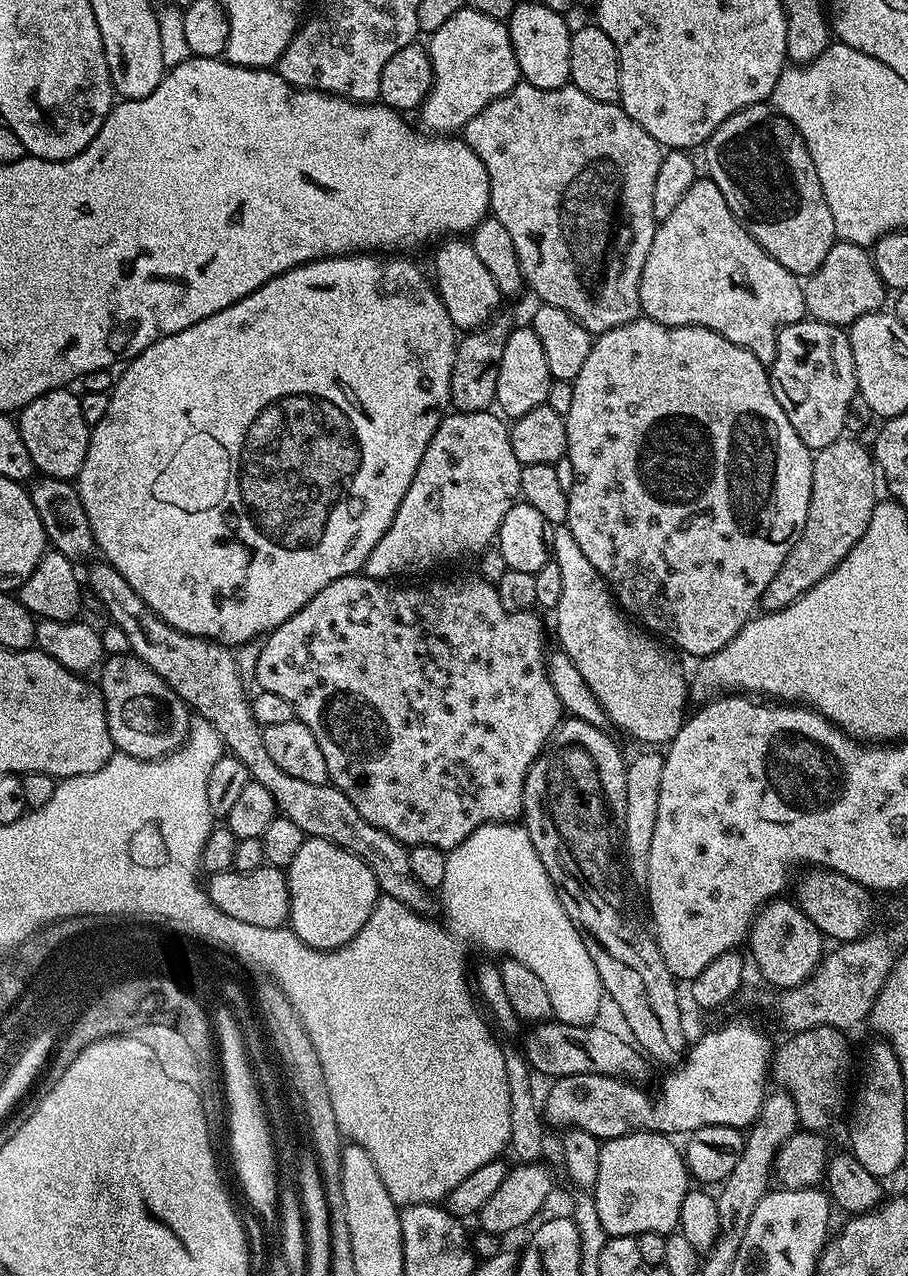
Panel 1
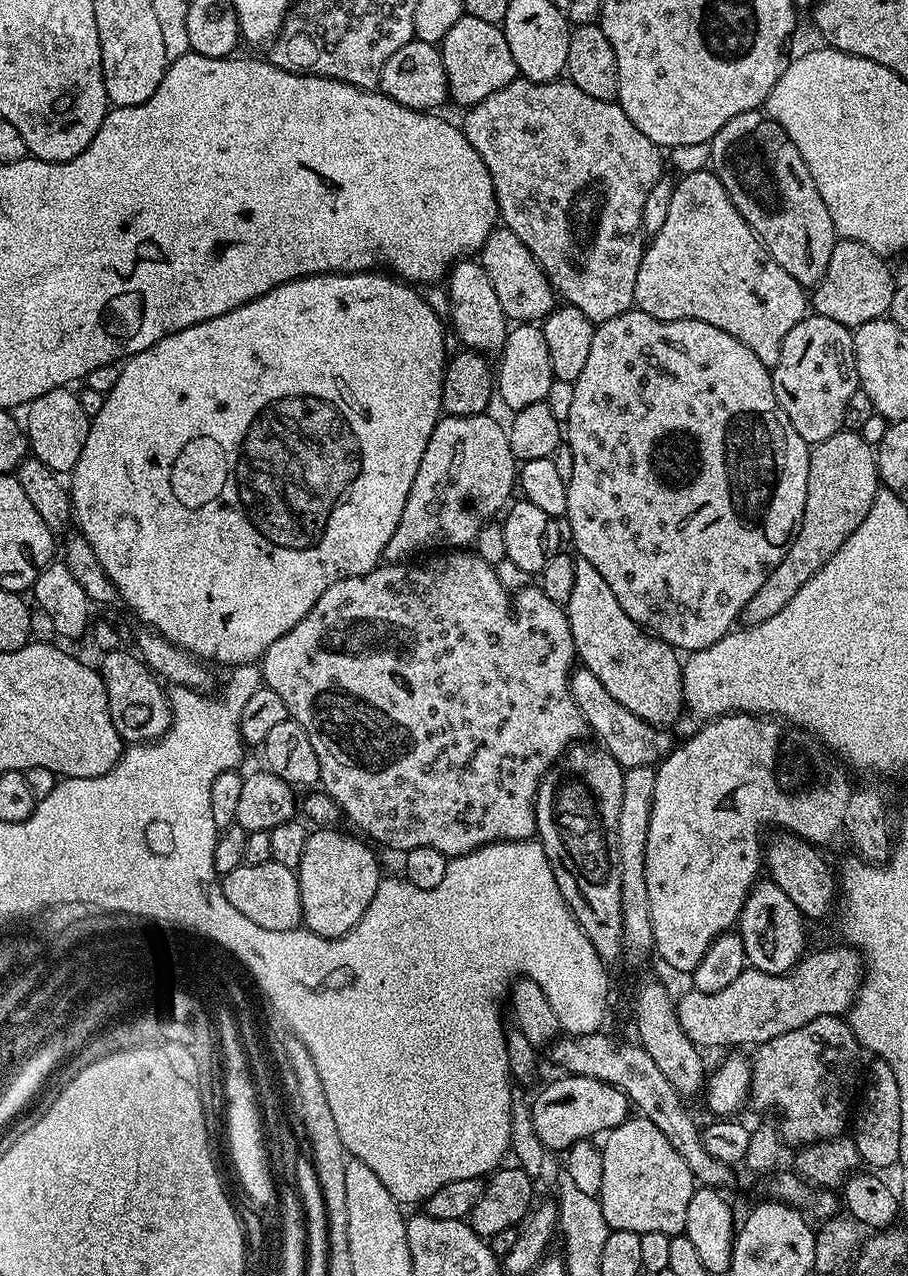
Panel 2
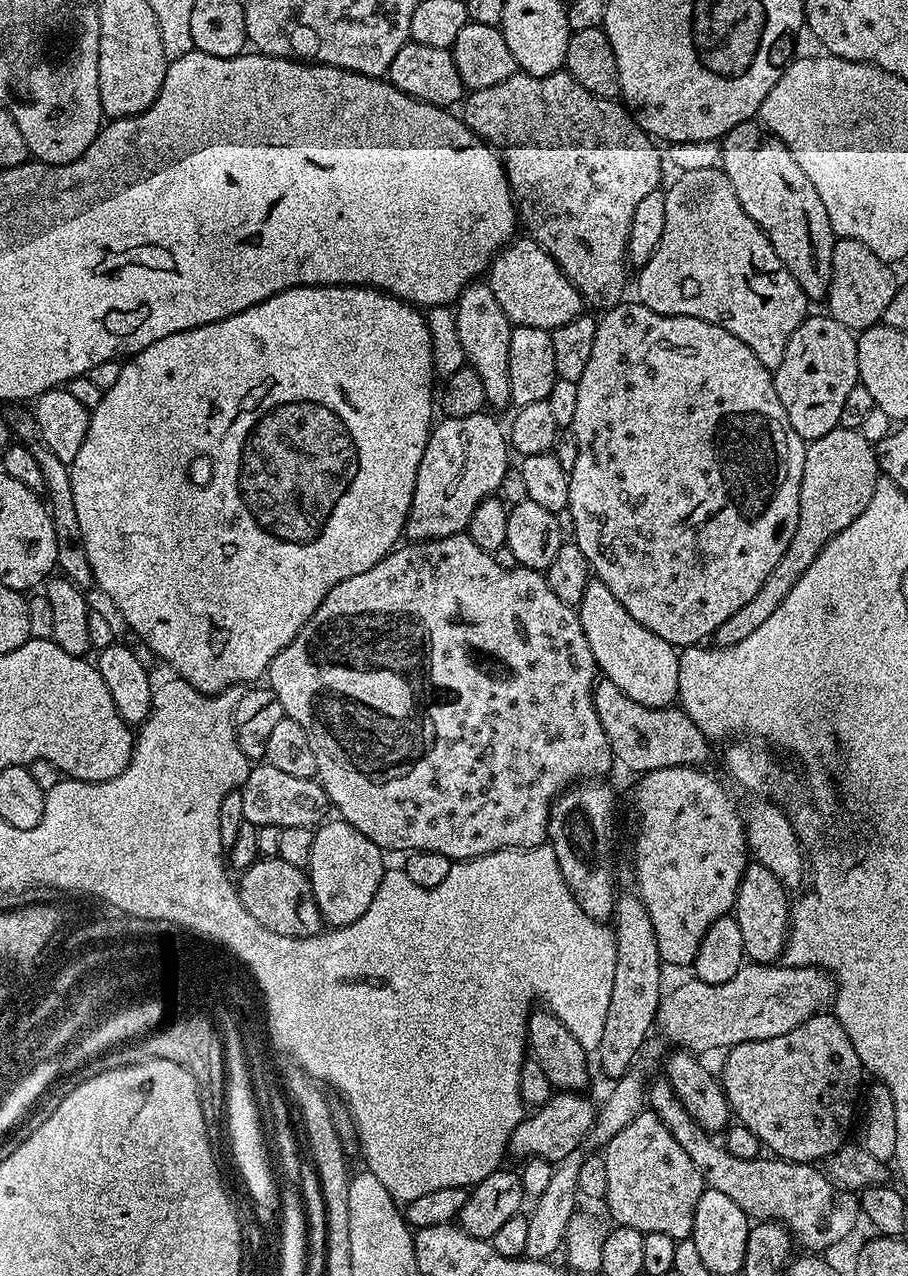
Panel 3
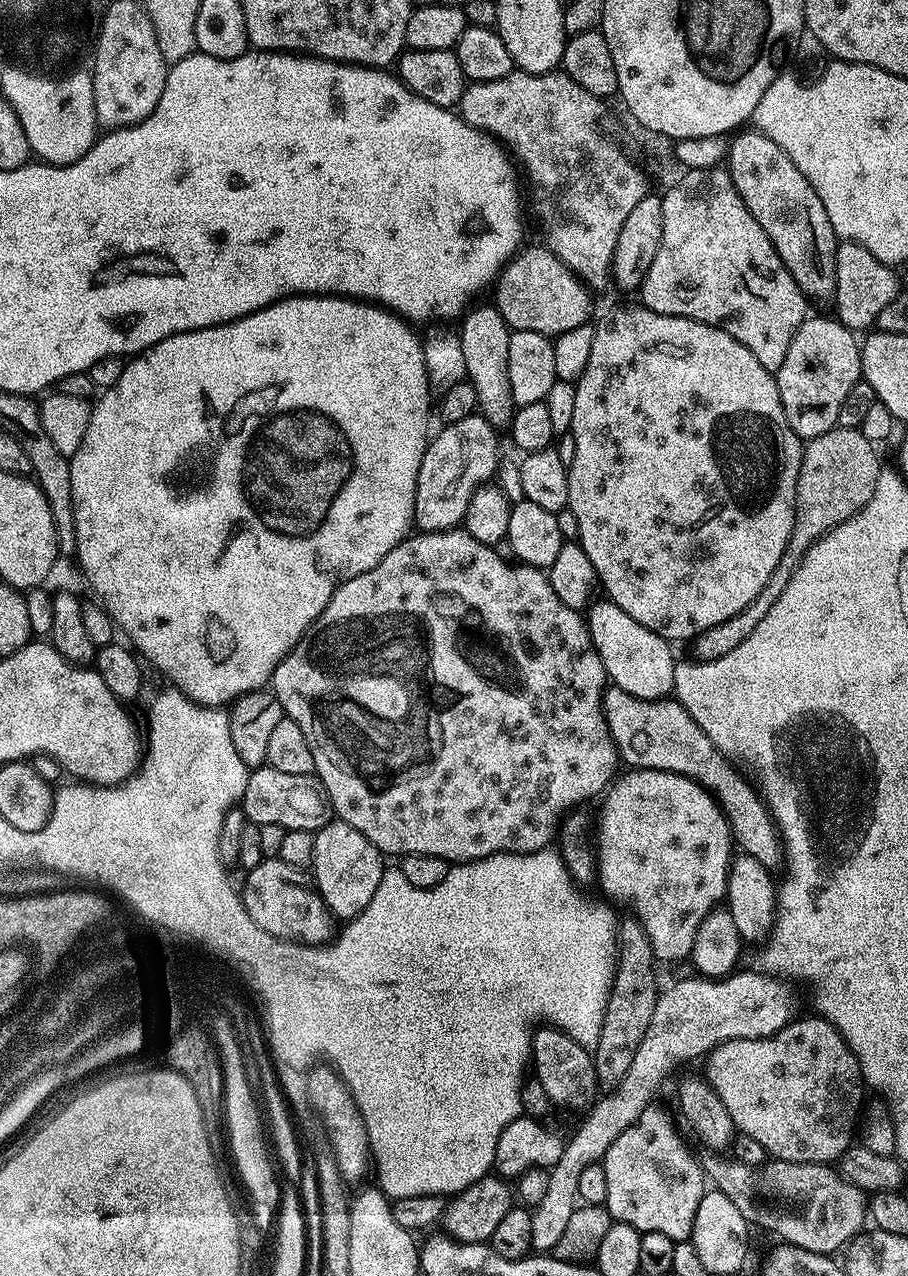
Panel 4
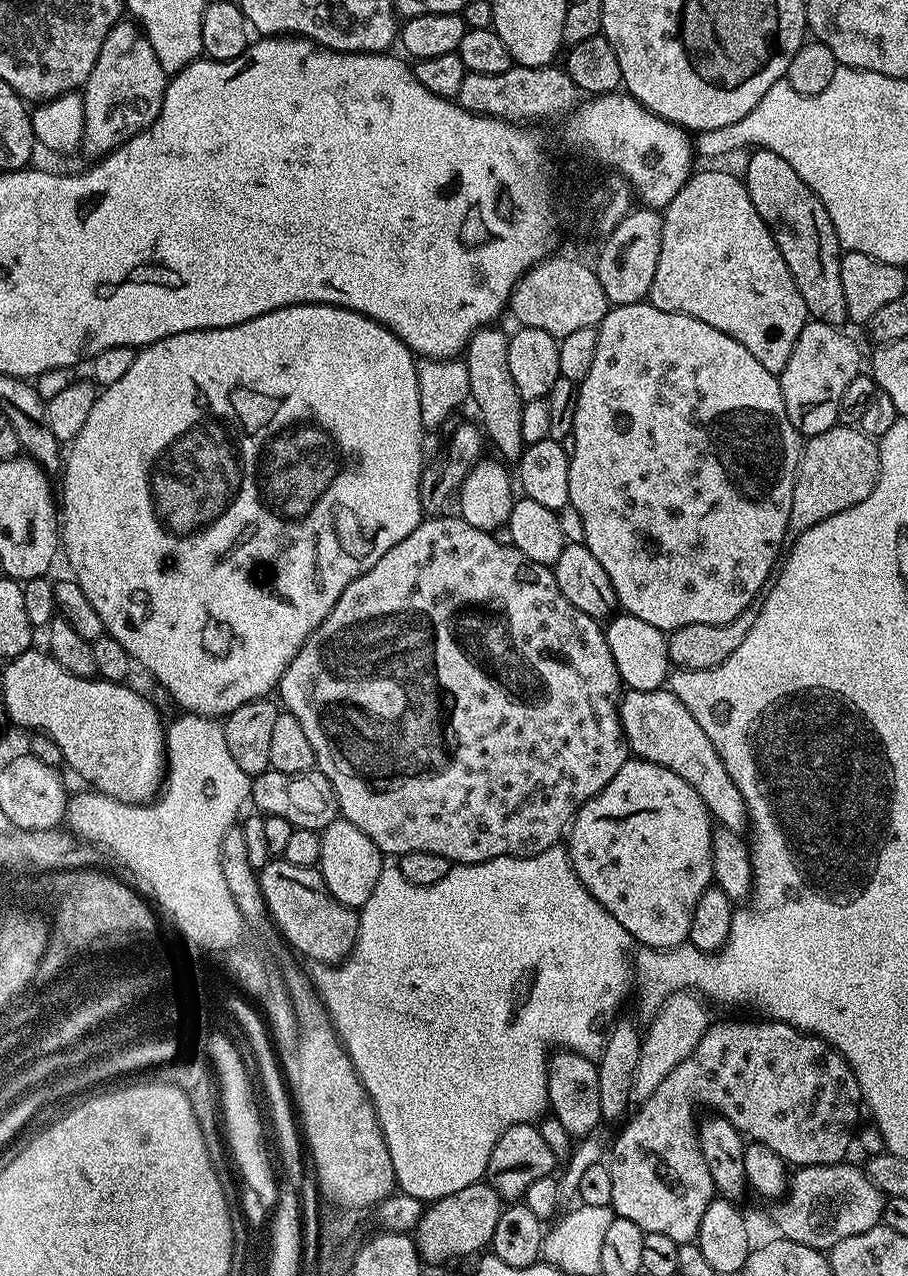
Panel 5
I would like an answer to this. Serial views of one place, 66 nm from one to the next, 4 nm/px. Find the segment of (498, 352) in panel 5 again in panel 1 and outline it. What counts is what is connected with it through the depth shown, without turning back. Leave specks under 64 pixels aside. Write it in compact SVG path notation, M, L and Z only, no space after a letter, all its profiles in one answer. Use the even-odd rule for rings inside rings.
M444 238L435 245L436 276L434 287L440 293L442 302L458 330L481 328L493 316L497 315L496 308L502 303L502 297L490 270L486 270L474 250L471 239Z

